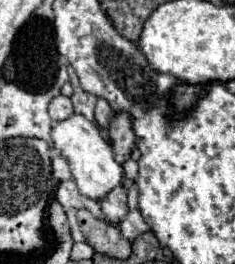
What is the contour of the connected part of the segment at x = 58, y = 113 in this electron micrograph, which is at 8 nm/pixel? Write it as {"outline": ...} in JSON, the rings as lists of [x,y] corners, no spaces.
{"outline":[[[56,96],[54,100],[52,100],[52,104],[50,104],[50,118],[54,120],[54,122],[62,122],[62,120],[66,120],[66,118],[70,118],[72,114],[74,114],[74,108],[72,108],[72,102],[70,102],[70,98],[66,98],[66,96]]]}

